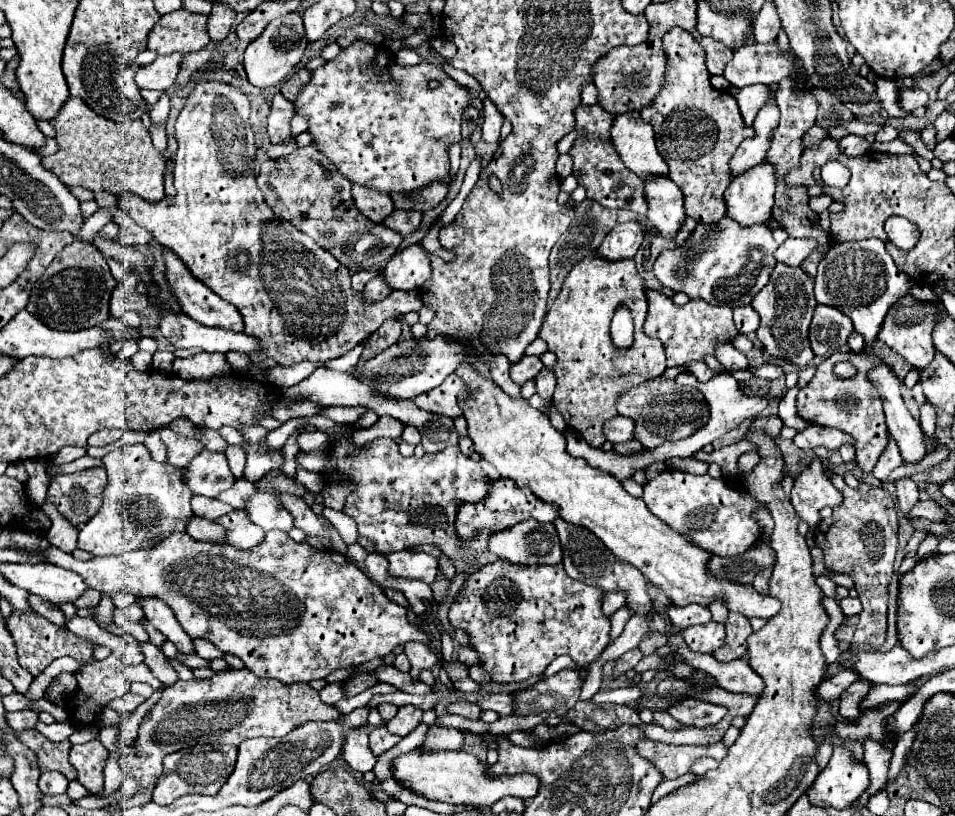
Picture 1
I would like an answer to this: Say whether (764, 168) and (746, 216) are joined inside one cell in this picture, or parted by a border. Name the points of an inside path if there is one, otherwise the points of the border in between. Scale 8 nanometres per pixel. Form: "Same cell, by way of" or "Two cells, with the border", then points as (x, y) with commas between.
Same cell, by way of (746, 207)

